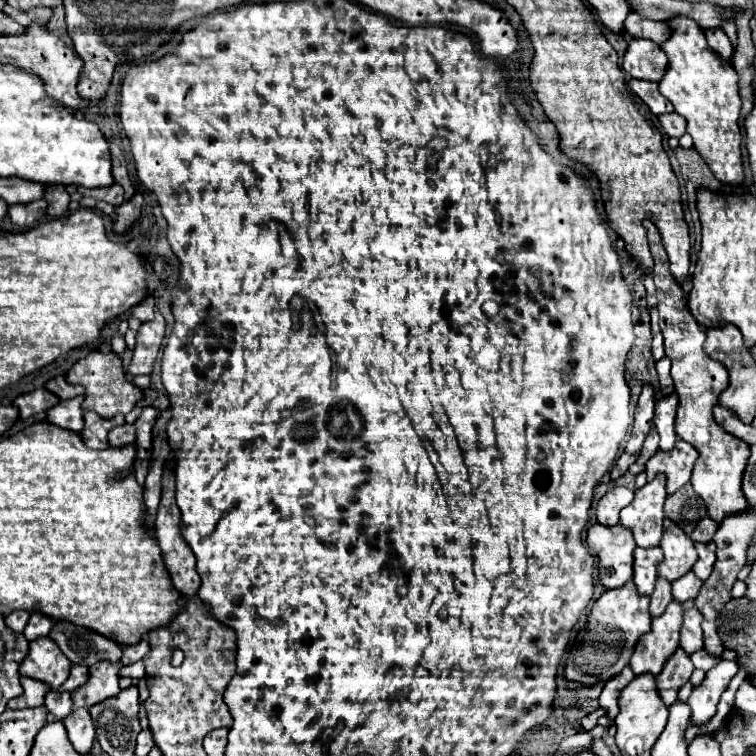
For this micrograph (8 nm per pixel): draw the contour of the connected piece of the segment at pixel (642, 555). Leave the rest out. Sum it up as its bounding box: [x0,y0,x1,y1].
[633,548,663,596]

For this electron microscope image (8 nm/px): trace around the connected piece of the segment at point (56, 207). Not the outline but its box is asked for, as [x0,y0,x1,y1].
[43,184,69,218]

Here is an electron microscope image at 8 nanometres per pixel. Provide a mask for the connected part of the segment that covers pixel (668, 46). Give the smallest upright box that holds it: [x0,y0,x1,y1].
[659,14,743,186]

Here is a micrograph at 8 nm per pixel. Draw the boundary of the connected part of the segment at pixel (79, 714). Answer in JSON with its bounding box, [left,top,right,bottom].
[63,708,95,752]

